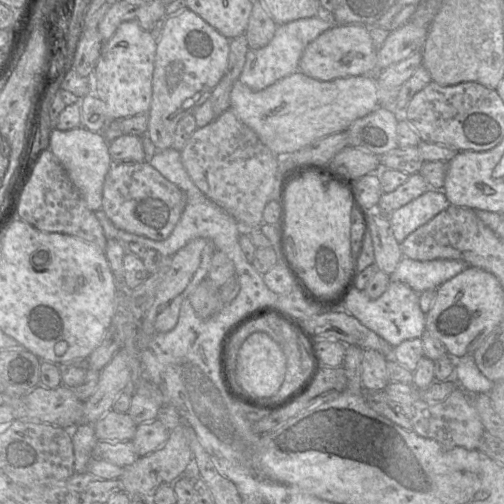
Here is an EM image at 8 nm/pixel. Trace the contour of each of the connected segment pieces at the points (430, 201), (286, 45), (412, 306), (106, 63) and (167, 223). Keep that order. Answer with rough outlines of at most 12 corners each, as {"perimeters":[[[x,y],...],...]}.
{"perimeters":[[[429,189],[386,214],[400,244],[450,205],[442,190]],[[318,16],[277,25],[249,49],[238,78],[261,91],[299,71],[305,48],[336,25]],[[390,281],[374,300],[354,284],[342,310],[393,348],[421,338],[419,294]],[[135,20],[104,42],[94,93],[109,122],[148,113],[157,40]],[[145,160],[111,162],[101,209],[163,241],[184,192]]]}

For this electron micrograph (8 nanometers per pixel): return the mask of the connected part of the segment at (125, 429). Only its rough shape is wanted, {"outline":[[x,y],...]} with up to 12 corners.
{"outline":[[112,409],[94,423],[98,441],[131,441],[136,423]]}

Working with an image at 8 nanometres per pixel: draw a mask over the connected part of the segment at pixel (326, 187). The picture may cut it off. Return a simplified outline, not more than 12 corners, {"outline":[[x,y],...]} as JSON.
{"outline":[[307,173],[288,186],[284,245],[319,298],[351,267],[347,190]]}

